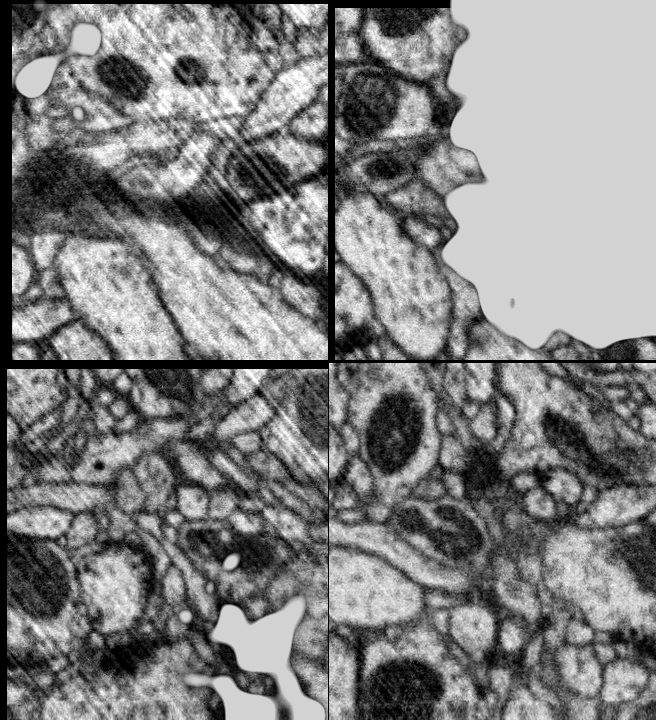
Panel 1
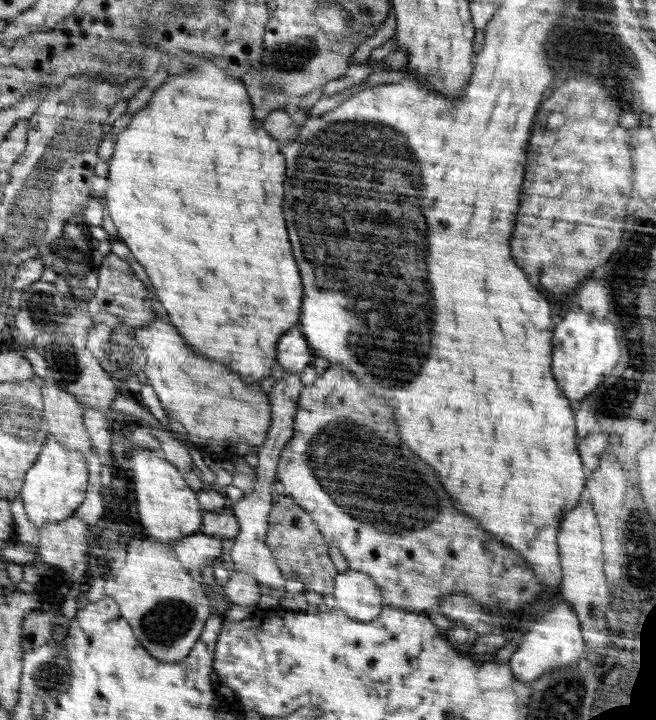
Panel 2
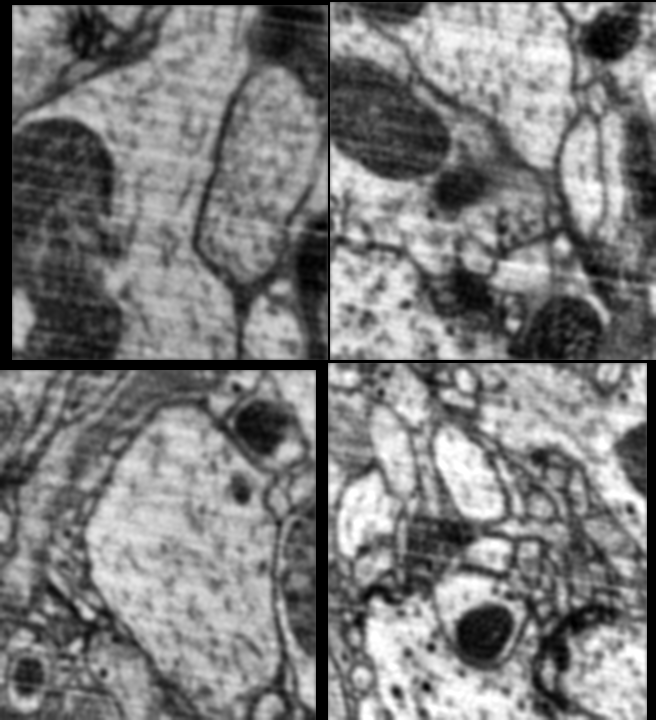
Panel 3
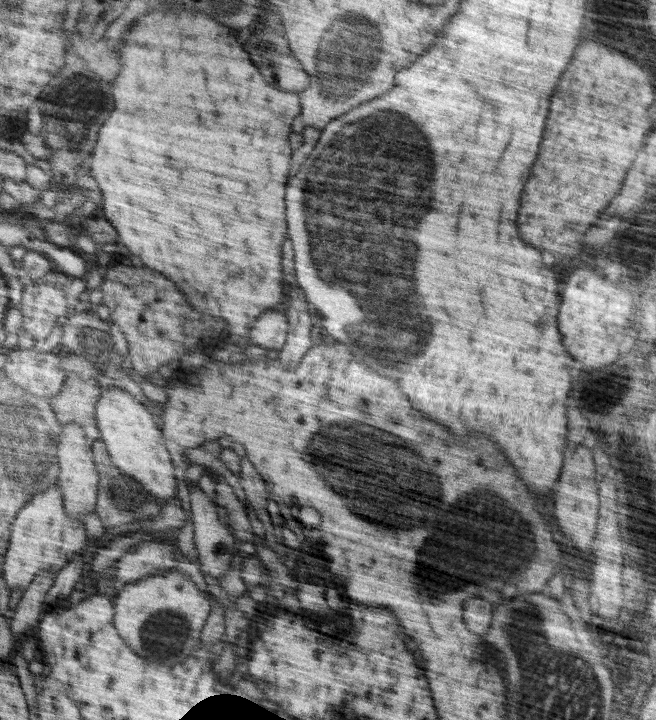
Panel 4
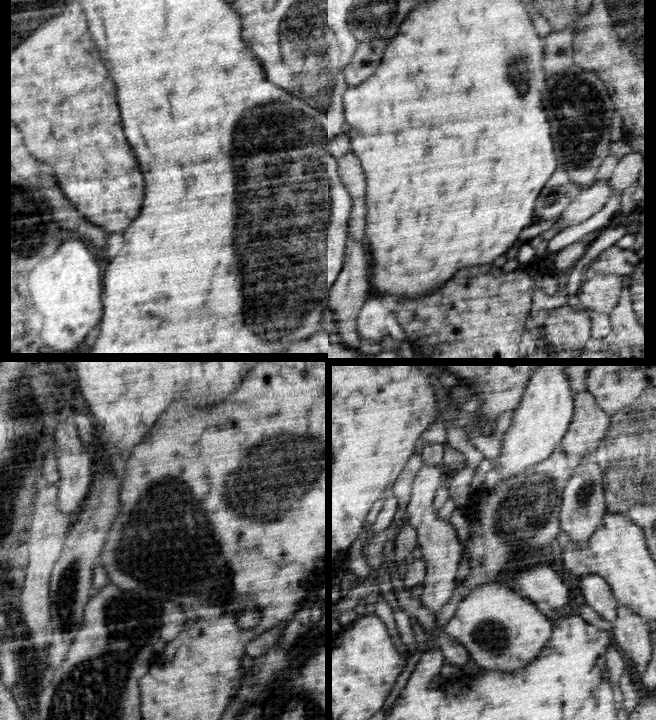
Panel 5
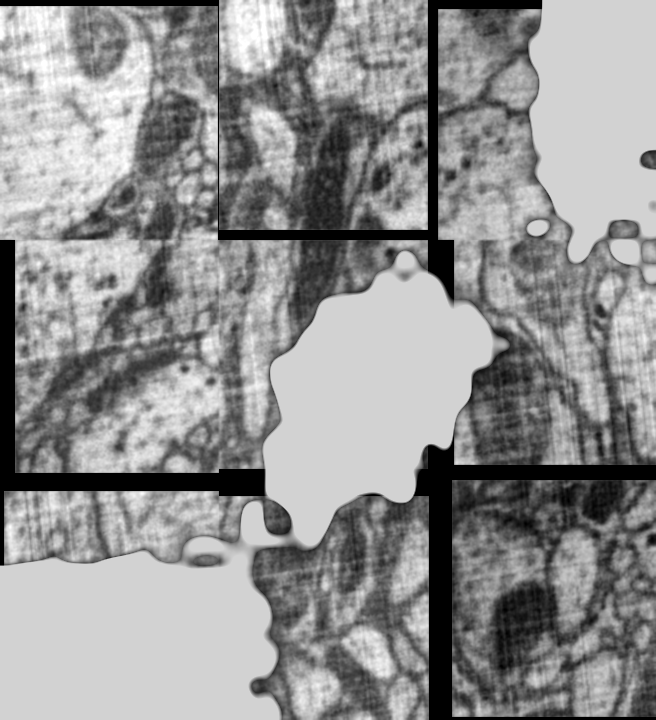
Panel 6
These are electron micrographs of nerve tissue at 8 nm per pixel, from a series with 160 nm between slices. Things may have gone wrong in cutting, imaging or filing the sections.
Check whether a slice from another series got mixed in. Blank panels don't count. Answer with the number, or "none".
1

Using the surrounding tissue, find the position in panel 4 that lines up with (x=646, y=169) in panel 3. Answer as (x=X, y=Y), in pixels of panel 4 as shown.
(x=644, y=527)

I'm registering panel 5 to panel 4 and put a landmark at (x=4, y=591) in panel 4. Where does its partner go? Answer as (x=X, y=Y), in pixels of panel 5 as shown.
(x=654, y=596)

